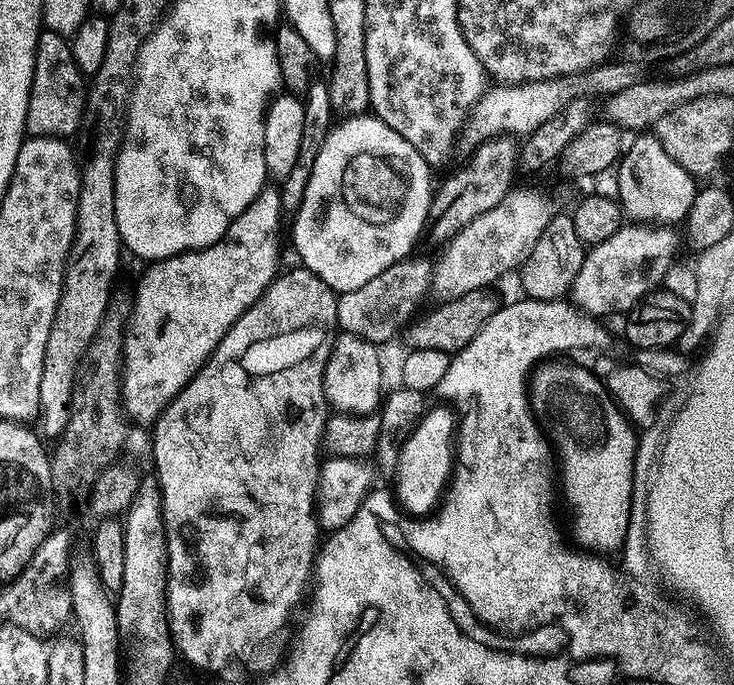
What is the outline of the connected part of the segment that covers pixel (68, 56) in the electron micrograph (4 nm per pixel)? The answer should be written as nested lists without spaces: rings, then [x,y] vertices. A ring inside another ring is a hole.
[[[41,31],[36,43],[36,61],[26,106],[24,126],[27,135],[71,137],[79,129],[85,103],[86,77],[74,62],[71,43],[56,32]]]

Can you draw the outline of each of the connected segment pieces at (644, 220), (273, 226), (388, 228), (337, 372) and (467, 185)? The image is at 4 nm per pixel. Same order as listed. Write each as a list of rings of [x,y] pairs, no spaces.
[[[640,134],[633,140],[636,141],[627,145],[615,169],[615,195],[624,209],[625,217],[640,226],[679,225],[694,202],[698,191],[697,181],[682,166],[678,166],[670,154],[666,154],[655,135]]]
[[[276,186],[265,187],[263,192],[258,194],[258,198],[254,198],[254,202],[250,202],[250,206],[246,206],[246,210],[242,210],[242,214],[238,214],[238,218],[234,218],[234,222],[226,230],[226,234],[218,242],[214,242],[209,248],[199,248],[197,252],[183,252],[177,256],[171,256],[165,260],[158,260],[147,265],[148,268],[140,276],[140,281],[134,287],[134,295],[132,298],[132,313],[128,315],[128,326],[124,329],[124,359],[122,361],[122,379],[120,381],[120,398],[122,401],[123,411],[126,413],[129,421],[137,420],[140,424],[148,424],[151,420],[159,421],[163,410],[167,404],[171,405],[175,401],[178,393],[182,392],[188,383],[196,377],[197,372],[204,367],[212,358],[213,350],[220,345],[222,338],[234,326],[234,322],[238,322],[238,318],[242,318],[242,314],[256,303],[258,297],[268,288],[269,284],[276,279],[278,275],[278,244],[276,235],[280,232],[280,218],[282,219],[282,211],[280,207],[280,189]]]
[[[375,114],[351,116],[329,128],[318,158],[314,158],[301,206],[292,220],[292,244],[300,255],[299,263],[322,278],[333,292],[341,294],[357,290],[387,267],[407,260],[413,255],[416,239],[423,232],[425,235],[434,208],[432,172],[420,151]]]
[[[341,331],[332,341],[332,353],[328,356],[324,370],[324,398],[329,409],[346,416],[371,416],[381,407],[382,391],[380,383],[384,380],[384,372],[380,369],[380,351],[377,345],[356,337],[352,333]]]
[[[492,138],[481,143],[479,147],[476,157],[461,172],[454,173],[441,188],[439,185],[438,204],[444,209],[440,213],[439,211],[435,213],[430,224],[430,236],[432,232],[432,240],[440,244],[439,246],[447,245],[448,241],[454,239],[466,225],[474,222],[478,214],[486,214],[486,210],[494,210],[494,206],[502,202],[506,193],[513,191],[512,174],[516,174],[518,170],[517,145],[508,138]]]

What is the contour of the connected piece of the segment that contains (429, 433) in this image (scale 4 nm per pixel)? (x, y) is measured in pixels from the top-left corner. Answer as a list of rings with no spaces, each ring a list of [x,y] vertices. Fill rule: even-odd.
[[[429,407],[417,421],[415,428],[400,447],[400,456],[395,466],[395,499],[405,513],[416,518],[429,515],[437,507],[452,474],[454,429],[457,427],[458,420],[451,407],[439,407]]]

